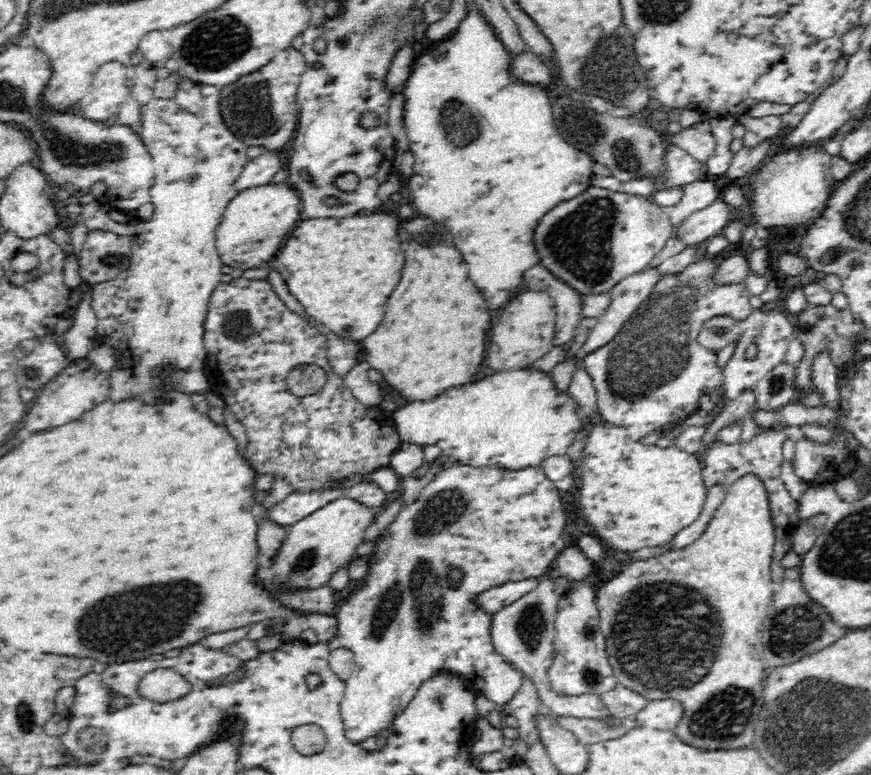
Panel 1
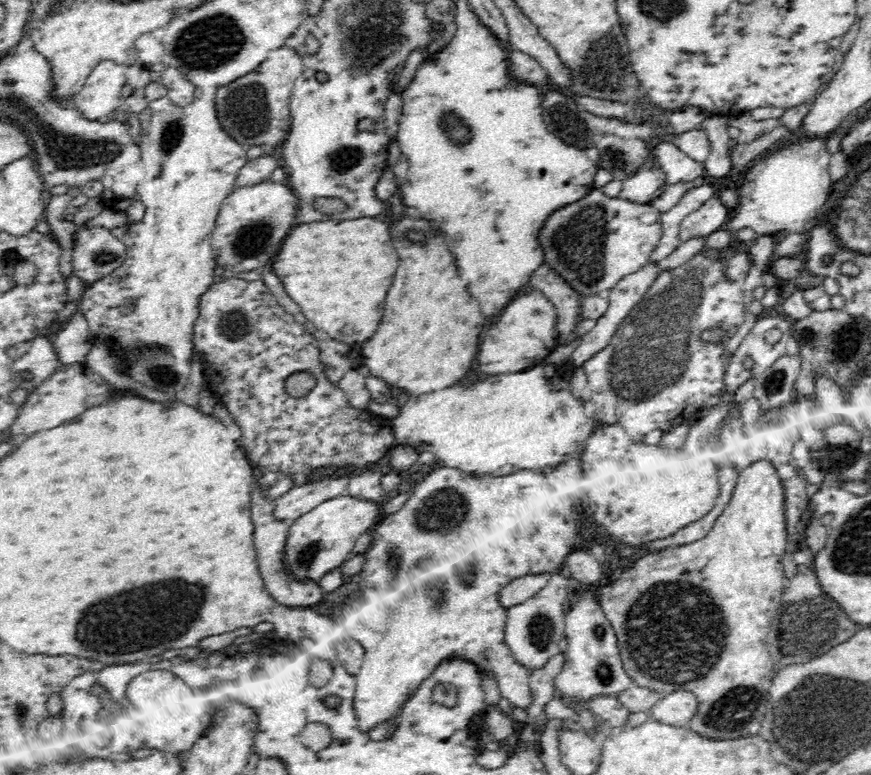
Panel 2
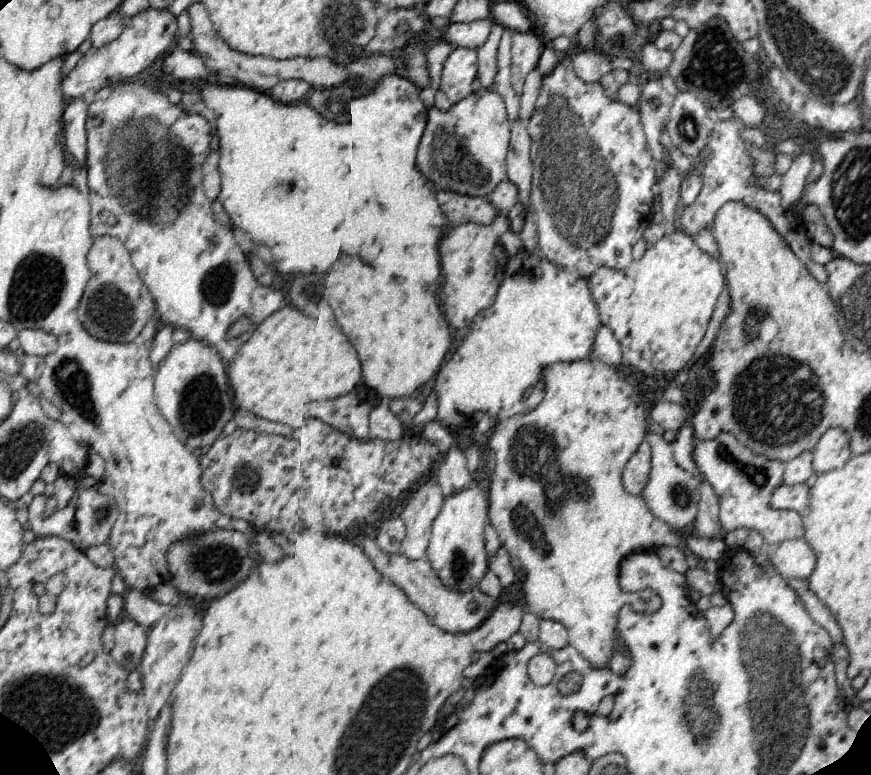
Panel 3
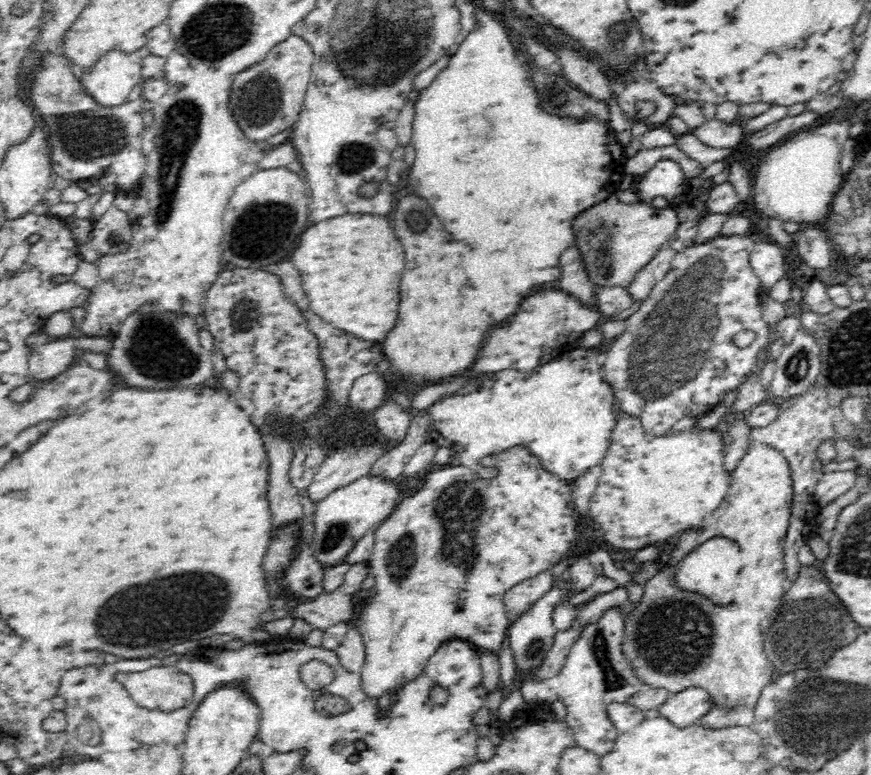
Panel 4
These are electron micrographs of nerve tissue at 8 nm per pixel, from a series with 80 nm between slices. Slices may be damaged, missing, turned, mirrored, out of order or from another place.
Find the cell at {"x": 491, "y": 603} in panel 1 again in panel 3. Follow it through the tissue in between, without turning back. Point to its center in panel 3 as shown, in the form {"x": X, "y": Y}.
{"x": 637, "y": 471}

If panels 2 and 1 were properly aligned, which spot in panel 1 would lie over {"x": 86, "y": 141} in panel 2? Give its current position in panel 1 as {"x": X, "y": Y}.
{"x": 93, "y": 138}

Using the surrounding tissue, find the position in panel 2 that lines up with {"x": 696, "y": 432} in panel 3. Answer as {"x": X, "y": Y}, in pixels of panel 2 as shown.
{"x": 596, "y": 601}

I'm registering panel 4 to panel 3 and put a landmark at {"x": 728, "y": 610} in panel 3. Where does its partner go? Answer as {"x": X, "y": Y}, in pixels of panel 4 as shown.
{"x": 493, "y": 757}

